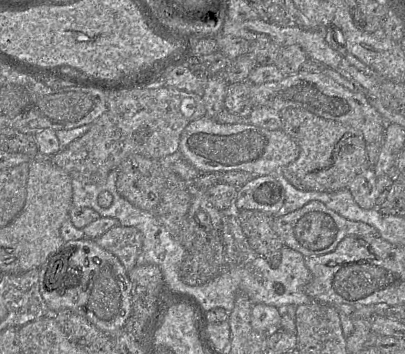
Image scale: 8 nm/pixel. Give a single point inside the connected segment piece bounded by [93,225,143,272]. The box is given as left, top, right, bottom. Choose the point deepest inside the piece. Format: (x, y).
(125, 243)

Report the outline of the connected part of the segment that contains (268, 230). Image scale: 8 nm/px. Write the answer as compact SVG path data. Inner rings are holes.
M257 210L238 211L236 216L250 247L273 268L277 268L284 245L273 230L275 216Z

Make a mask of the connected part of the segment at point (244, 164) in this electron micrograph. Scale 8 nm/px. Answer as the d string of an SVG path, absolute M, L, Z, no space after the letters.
M204 116L185 127L180 136L179 152L200 173L240 170L257 177L280 172L298 158L300 148L282 129L268 130L249 123L221 124Z

